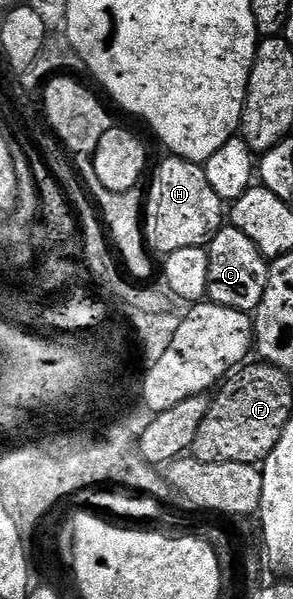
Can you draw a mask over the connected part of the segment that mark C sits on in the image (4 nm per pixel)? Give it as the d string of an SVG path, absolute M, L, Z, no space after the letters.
M227 224L218 230L208 246L208 283L206 297L218 305L253 314L264 299L268 287L270 265L268 258L235 225Z

